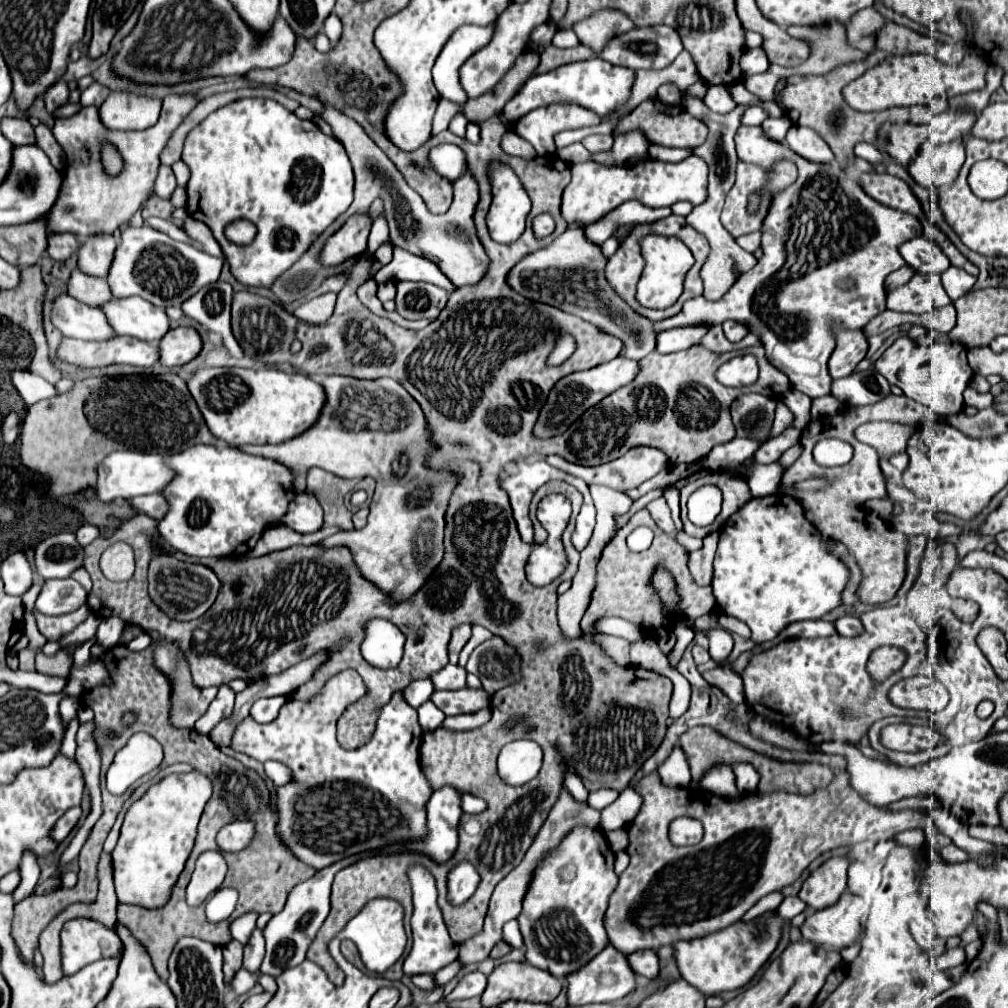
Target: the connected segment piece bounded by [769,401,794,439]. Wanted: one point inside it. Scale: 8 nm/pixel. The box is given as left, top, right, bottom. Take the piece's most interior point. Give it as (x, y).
(784, 418)

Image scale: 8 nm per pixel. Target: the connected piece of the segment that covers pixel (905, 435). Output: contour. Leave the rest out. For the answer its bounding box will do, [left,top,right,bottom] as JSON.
[855,423,911,457]

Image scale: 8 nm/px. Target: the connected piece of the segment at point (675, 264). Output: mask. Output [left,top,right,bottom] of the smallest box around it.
[637,235,695,309]

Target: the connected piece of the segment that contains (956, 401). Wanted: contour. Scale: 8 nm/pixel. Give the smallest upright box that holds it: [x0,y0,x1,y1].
[875,337,973,417]

